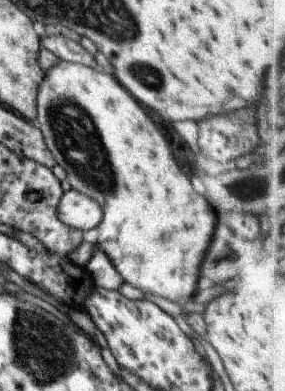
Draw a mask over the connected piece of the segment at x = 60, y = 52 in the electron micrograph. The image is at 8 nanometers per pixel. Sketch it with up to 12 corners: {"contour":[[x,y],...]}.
{"contour":[[33,27],[41,48],[57,59],[99,68],[79,42],[63,35],[45,35]]}

